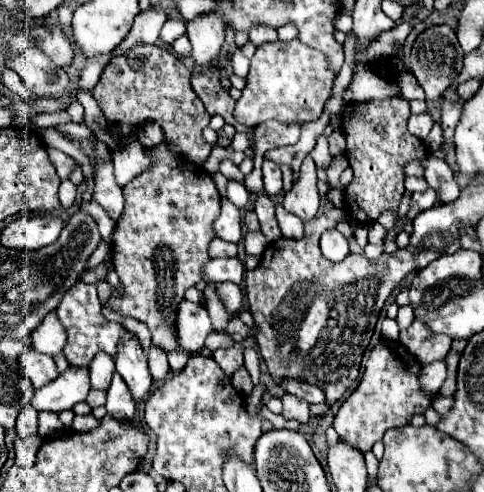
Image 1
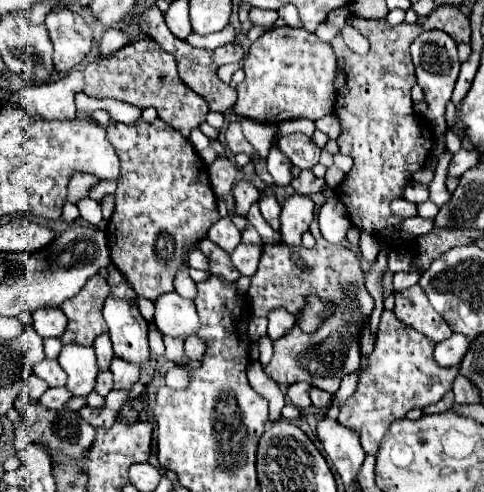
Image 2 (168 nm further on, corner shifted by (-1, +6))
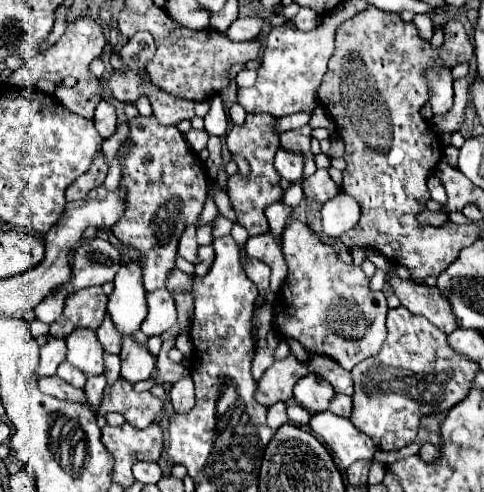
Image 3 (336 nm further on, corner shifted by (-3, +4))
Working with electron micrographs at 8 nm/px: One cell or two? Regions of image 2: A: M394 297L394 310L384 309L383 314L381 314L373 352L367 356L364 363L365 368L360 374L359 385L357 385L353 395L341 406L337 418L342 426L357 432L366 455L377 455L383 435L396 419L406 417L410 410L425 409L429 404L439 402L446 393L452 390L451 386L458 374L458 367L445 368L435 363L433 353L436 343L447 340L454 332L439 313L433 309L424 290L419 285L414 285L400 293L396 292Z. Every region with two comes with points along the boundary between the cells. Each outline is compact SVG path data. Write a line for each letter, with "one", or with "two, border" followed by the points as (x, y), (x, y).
A: two, border (393, 311), (406, 325), (426, 335), (435, 343)

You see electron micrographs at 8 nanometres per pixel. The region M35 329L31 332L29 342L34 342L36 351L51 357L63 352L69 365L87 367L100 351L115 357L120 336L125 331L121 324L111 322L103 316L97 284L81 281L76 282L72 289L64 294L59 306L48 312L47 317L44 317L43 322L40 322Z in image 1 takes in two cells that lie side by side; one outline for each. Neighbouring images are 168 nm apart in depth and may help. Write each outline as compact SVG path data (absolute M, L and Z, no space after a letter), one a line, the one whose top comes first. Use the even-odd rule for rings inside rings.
M76 282L72 289L68 290L67 294L64 294L55 311L67 332L67 341L63 348L63 354L66 355L69 365L89 367L92 359L100 351L115 357L120 336L125 331L125 328L121 324L111 322L103 316L101 302L97 293L97 284Z
M55 310L48 312L47 317L44 317L43 322L40 322L35 329L34 332L31 332L29 342L34 342L36 351L51 357L63 352L67 341L67 332Z

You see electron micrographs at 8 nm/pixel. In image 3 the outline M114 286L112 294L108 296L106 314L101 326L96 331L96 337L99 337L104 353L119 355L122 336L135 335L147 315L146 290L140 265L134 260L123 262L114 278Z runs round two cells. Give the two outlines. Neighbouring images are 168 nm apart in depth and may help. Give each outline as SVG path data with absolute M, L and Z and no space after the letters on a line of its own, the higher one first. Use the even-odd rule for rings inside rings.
M134 260L123 262L114 278L114 286L112 294L108 296L106 313L111 316L121 336L133 336L140 330L143 319L147 315L146 290L140 265Z
M109 313L103 317L103 322L96 331L96 337L103 346L104 353L119 355L121 351L122 336L116 330L114 322L112 322Z

